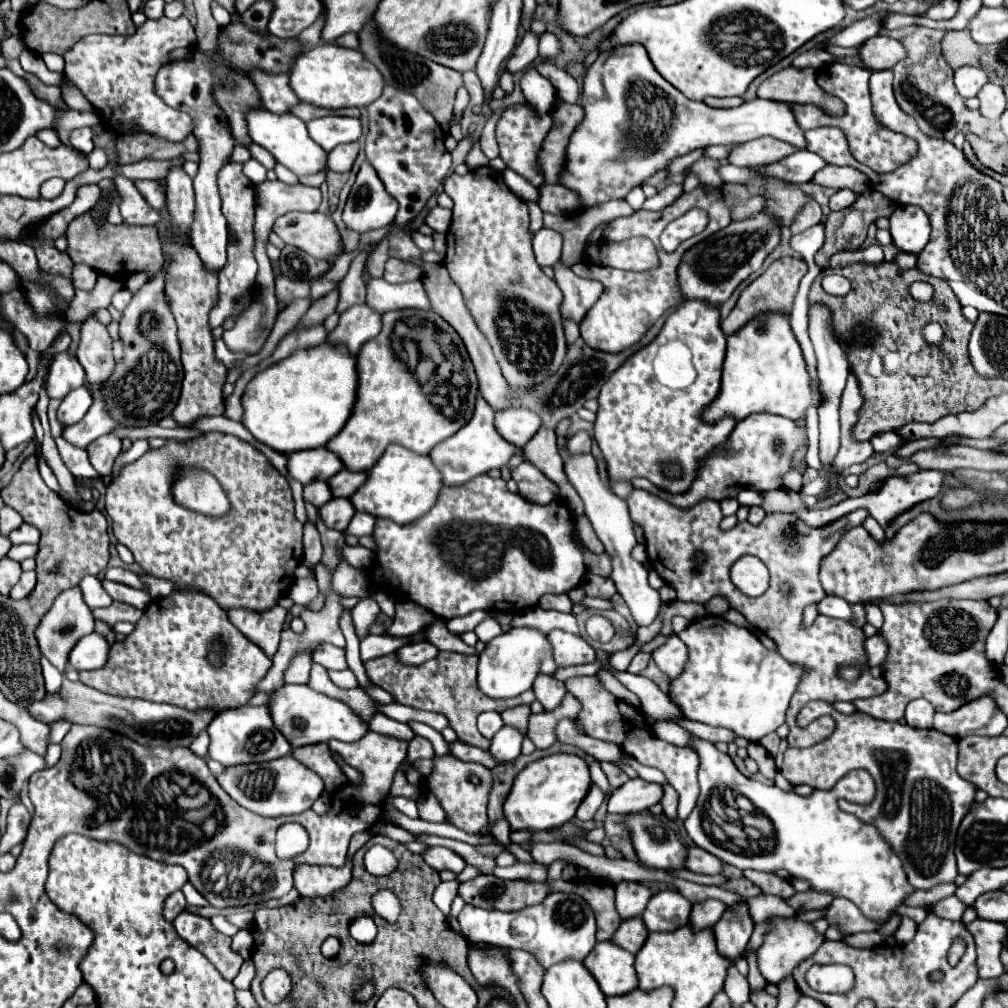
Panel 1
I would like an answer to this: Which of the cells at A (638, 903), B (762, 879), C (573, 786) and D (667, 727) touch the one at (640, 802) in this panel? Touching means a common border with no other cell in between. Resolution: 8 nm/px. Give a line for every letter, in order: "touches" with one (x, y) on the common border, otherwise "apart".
A: apart
B: apart
C: apart
D: apart

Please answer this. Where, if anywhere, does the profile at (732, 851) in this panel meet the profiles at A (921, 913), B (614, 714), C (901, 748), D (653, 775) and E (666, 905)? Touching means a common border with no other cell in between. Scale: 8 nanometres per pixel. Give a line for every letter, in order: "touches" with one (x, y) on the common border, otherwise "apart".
A: touches (898, 908)
B: touches (697, 780)
C: touches (884, 838)
D: apart
E: apart

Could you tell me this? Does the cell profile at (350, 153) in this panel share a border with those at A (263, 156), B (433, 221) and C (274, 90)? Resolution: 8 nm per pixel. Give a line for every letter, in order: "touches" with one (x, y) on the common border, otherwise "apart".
A: apart
B: apart
C: apart

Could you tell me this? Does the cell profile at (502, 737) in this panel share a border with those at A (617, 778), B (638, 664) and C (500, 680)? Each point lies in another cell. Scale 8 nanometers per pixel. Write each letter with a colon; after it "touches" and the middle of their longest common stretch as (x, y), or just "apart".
A: apart
B: apart
C: apart

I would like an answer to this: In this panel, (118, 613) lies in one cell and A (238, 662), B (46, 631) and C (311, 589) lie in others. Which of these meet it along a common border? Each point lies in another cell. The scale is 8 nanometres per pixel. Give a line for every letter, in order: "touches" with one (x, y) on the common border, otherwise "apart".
A: touches (140, 617)
B: touches (92, 614)
C: apart

